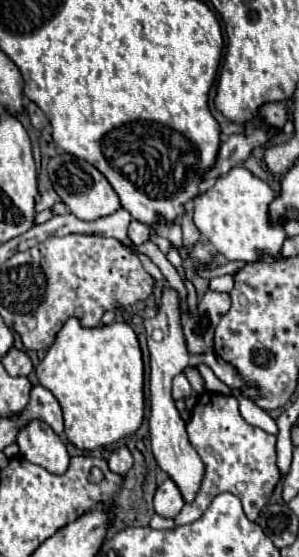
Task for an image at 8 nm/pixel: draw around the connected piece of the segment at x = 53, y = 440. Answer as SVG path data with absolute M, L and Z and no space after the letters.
M27 423L23 429L19 429L17 445L27 461L45 467L49 473L61 475L69 465L69 453L63 441L47 423Z

